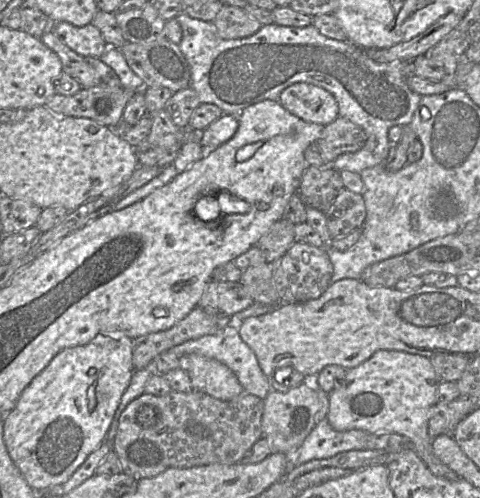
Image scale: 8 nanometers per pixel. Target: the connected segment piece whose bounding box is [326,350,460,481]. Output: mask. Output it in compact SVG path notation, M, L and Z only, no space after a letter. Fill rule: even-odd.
M378 350L359 366L348 369L345 378L340 383L339 388L334 387L328 394L329 411L326 418L334 430L357 429L367 433L389 432L399 434L410 442L411 447L432 474L449 481L460 479L457 473L443 464L433 453L432 439L434 438L429 436L428 427L432 408L438 403L440 381L428 357L396 350Z

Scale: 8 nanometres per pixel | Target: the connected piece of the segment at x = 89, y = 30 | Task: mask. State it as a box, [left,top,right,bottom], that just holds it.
[53,22,109,58]

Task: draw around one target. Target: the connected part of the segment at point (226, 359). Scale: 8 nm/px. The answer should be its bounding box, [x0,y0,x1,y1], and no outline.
[169,324,271,400]

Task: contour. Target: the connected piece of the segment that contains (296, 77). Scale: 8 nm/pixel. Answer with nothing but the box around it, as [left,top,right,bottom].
[176,14,421,174]

